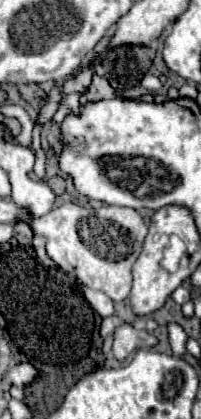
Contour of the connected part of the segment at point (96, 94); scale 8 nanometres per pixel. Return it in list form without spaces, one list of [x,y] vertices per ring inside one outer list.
[[[92,74],[92,82],[90,82],[88,90],[82,94],[80,102],[92,102],[92,100],[102,100],[102,98],[112,98],[112,96],[118,96],[118,94],[112,90],[112,86],[106,82],[106,78]]]

